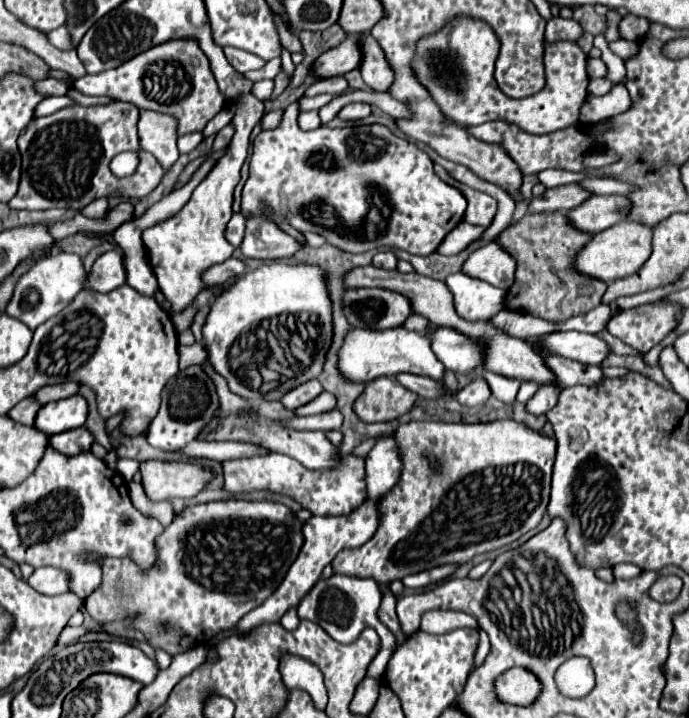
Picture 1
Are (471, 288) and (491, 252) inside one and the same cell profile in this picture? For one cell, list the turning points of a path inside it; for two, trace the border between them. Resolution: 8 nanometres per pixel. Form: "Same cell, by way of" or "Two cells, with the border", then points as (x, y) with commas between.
Two cells, with the border (460, 272), (469, 278), (481, 279), (506, 292)

